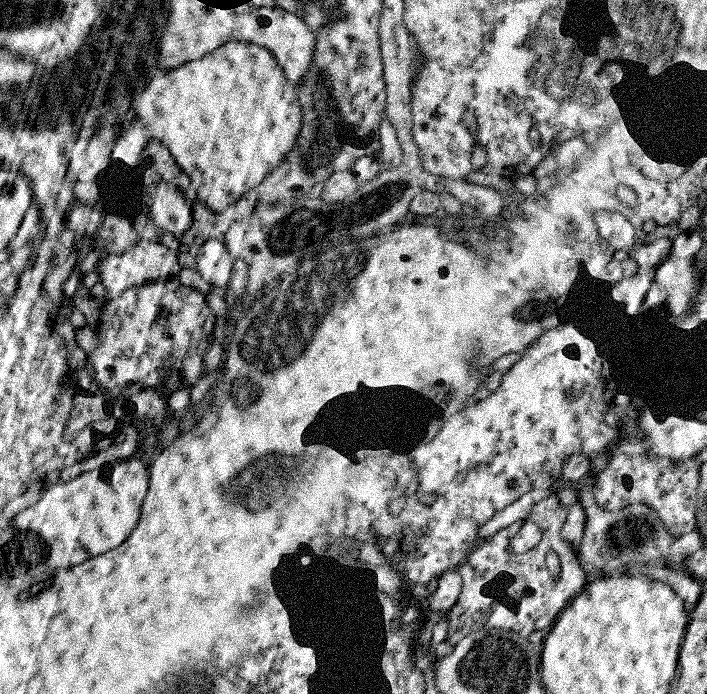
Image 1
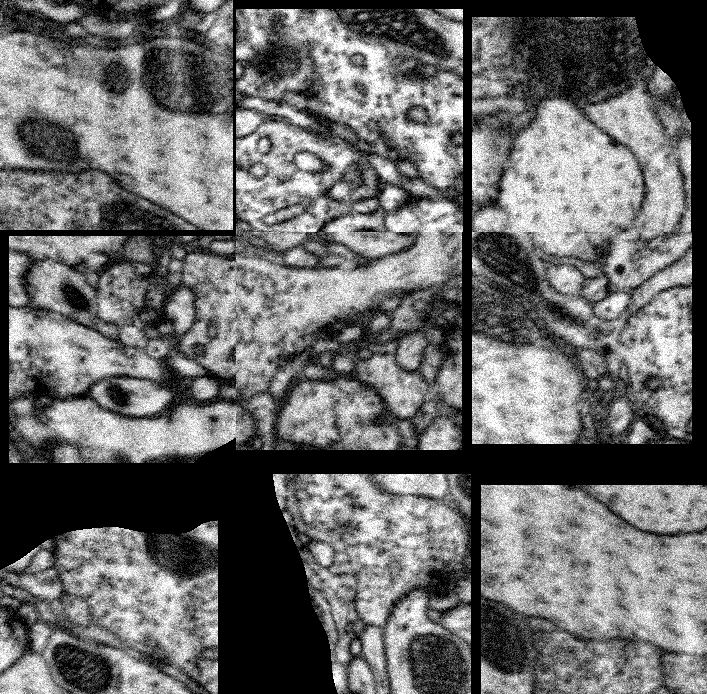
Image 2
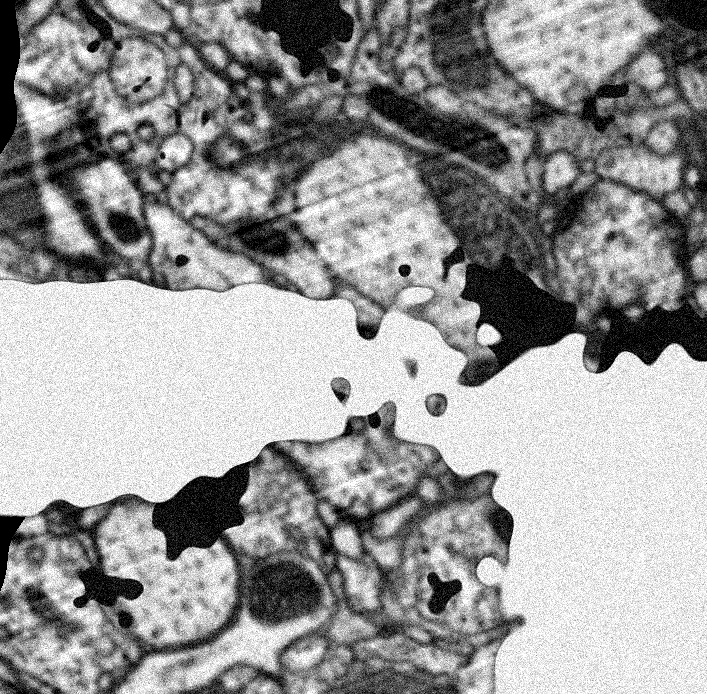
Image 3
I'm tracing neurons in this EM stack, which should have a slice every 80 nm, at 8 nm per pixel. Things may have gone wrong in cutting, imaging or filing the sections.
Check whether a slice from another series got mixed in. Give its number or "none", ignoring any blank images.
none

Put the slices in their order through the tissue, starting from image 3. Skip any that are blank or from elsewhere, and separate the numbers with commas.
3, 1, 2

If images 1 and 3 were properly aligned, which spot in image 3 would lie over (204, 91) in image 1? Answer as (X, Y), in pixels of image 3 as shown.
(572, 1)

